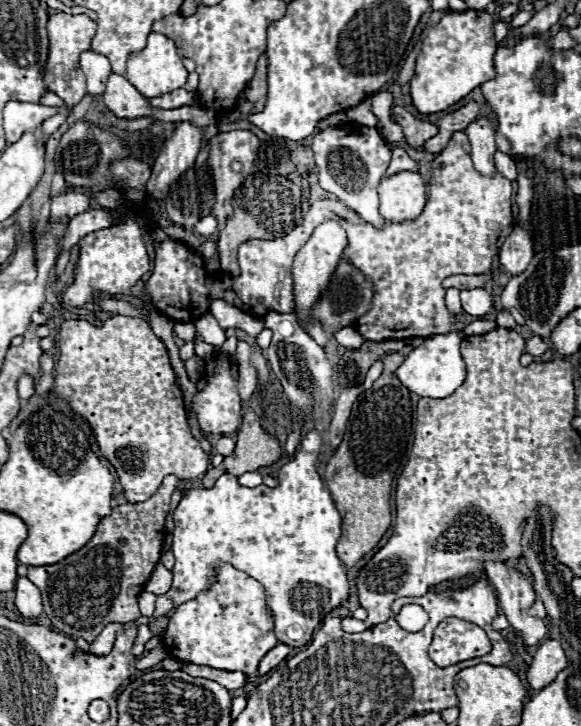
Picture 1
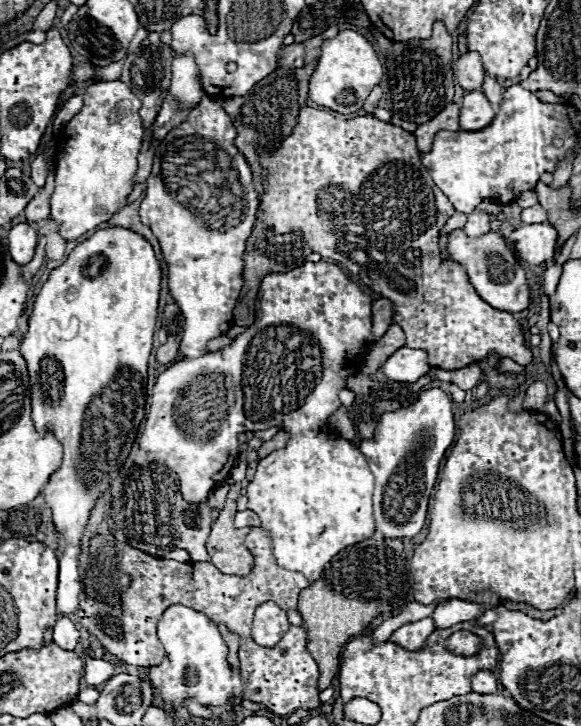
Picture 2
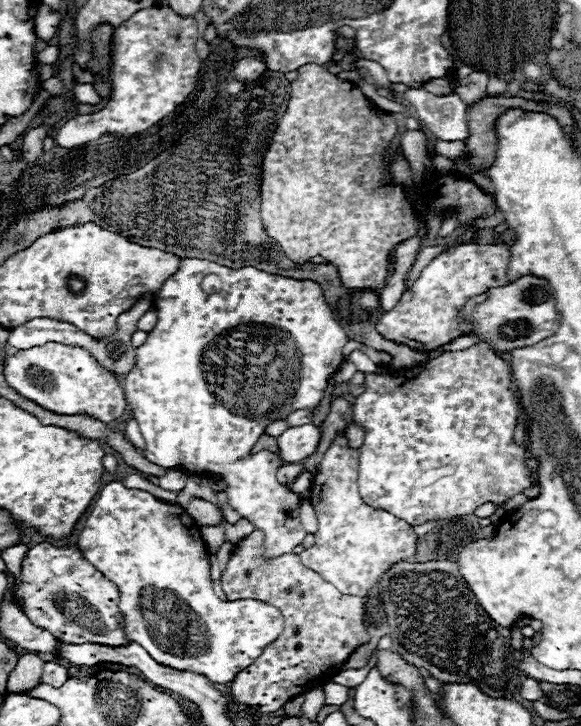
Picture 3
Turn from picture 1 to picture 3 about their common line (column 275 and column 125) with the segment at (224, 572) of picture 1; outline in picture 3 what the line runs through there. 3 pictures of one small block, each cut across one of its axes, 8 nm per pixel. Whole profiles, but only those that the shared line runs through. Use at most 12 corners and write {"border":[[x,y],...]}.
{"border":[[74,544],[22,560],[26,616],[64,644],[128,646],[120,590]]}

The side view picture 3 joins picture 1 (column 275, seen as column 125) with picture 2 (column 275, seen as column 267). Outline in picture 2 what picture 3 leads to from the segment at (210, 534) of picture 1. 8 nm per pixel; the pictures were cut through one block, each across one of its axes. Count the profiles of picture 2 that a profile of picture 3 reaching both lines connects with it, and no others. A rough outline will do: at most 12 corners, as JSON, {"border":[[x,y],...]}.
{"border":[[274,602],[256,608],[252,640],[274,648],[288,632],[286,610]]}

